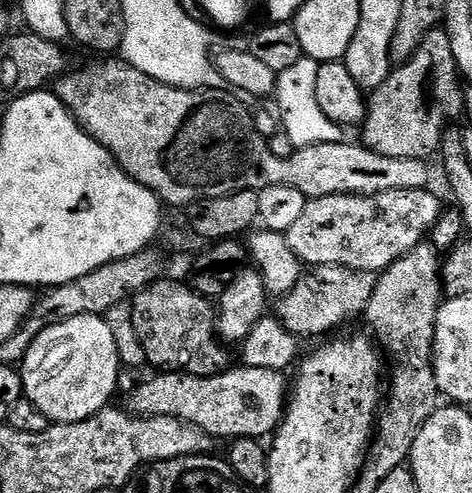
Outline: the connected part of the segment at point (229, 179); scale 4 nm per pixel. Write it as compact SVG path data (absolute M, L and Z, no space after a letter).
M95 60L80 70L72 69L57 82L57 93L80 128L100 142L119 162L119 167L133 180L157 195L160 203L189 208L206 198L225 196L242 190L256 192L270 186L297 188L309 200L334 194L380 194L398 190L422 190L428 185L431 170L422 158L378 154L378 149L358 141L330 142L300 146L288 159L273 156L268 139L258 134L252 111L238 93L230 89L183 90L145 76L125 60Z

